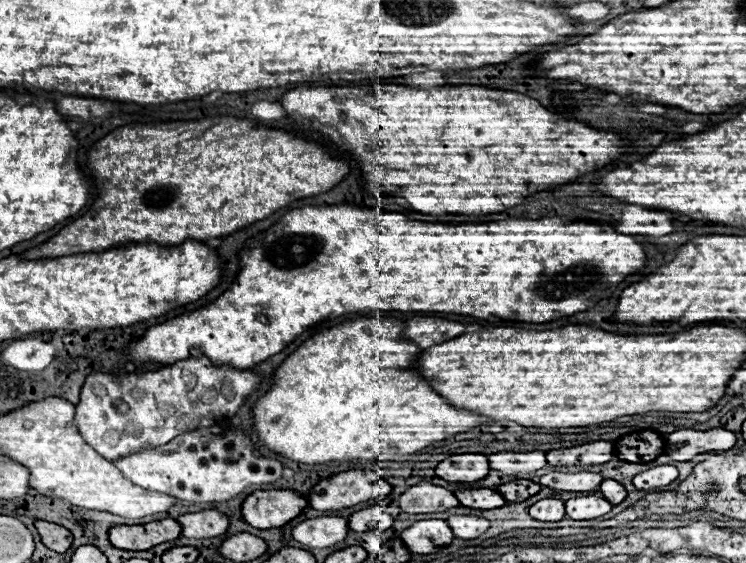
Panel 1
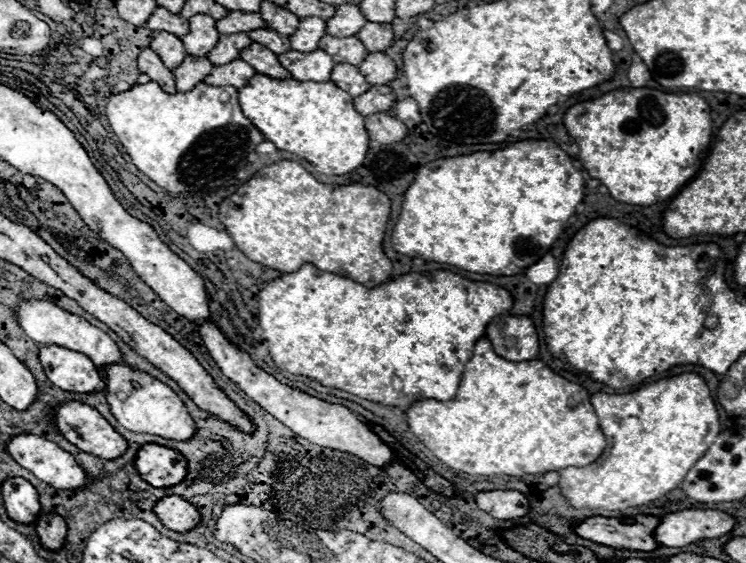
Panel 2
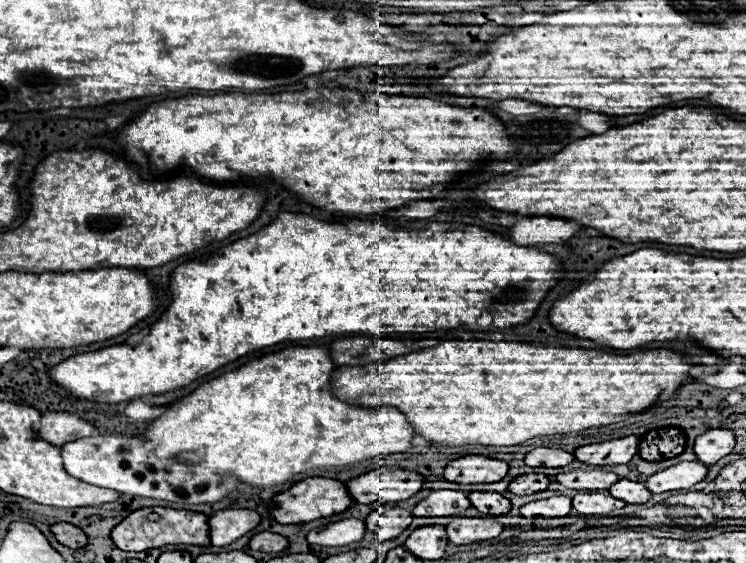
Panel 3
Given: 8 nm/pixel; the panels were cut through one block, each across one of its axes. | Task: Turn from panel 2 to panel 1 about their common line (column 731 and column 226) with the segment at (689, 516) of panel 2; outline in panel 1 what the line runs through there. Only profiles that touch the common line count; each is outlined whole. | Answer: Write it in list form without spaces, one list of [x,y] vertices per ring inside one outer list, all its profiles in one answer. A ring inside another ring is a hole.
[[[218,510],[182,514],[176,520],[182,524],[182,536],[186,538],[216,538],[222,536],[230,524],[230,518]]]

